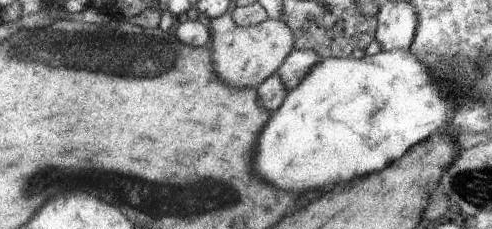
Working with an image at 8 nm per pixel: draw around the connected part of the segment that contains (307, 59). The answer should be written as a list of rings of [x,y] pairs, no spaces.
[[[313,50],[292,51],[276,73],[285,81],[287,89],[291,91],[321,59]]]

